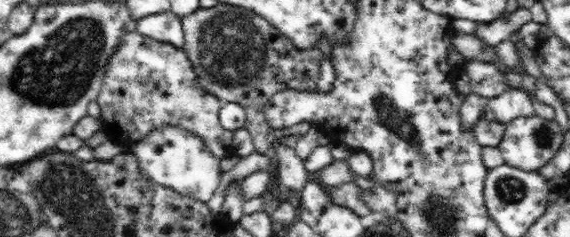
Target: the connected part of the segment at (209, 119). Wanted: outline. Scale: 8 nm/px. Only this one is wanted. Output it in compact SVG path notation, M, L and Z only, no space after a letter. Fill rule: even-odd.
M136 30L127 34L119 44L117 51L110 56L106 74L102 80L102 91L98 94L96 101L101 110L101 122L111 142L123 145L125 142L147 137L153 129L159 129L160 126L179 125L179 128L195 133L205 140L206 147L218 158L229 158L236 154L231 145L234 132L222 128L219 118L219 110L221 110L223 101L199 86L186 52L183 48L173 46L171 43L155 40L139 34Z

